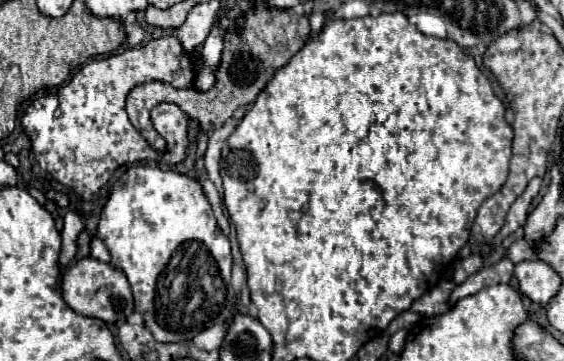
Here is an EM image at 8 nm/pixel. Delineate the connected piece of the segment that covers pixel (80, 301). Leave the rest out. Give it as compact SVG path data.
M91 256L81 258L73 262L61 278L61 294L63 300L83 316L93 316L103 322L117 322L117 320L127 320L127 316L133 312L133 294L129 288L127 278L123 272L115 270L111 264L99 262Z

